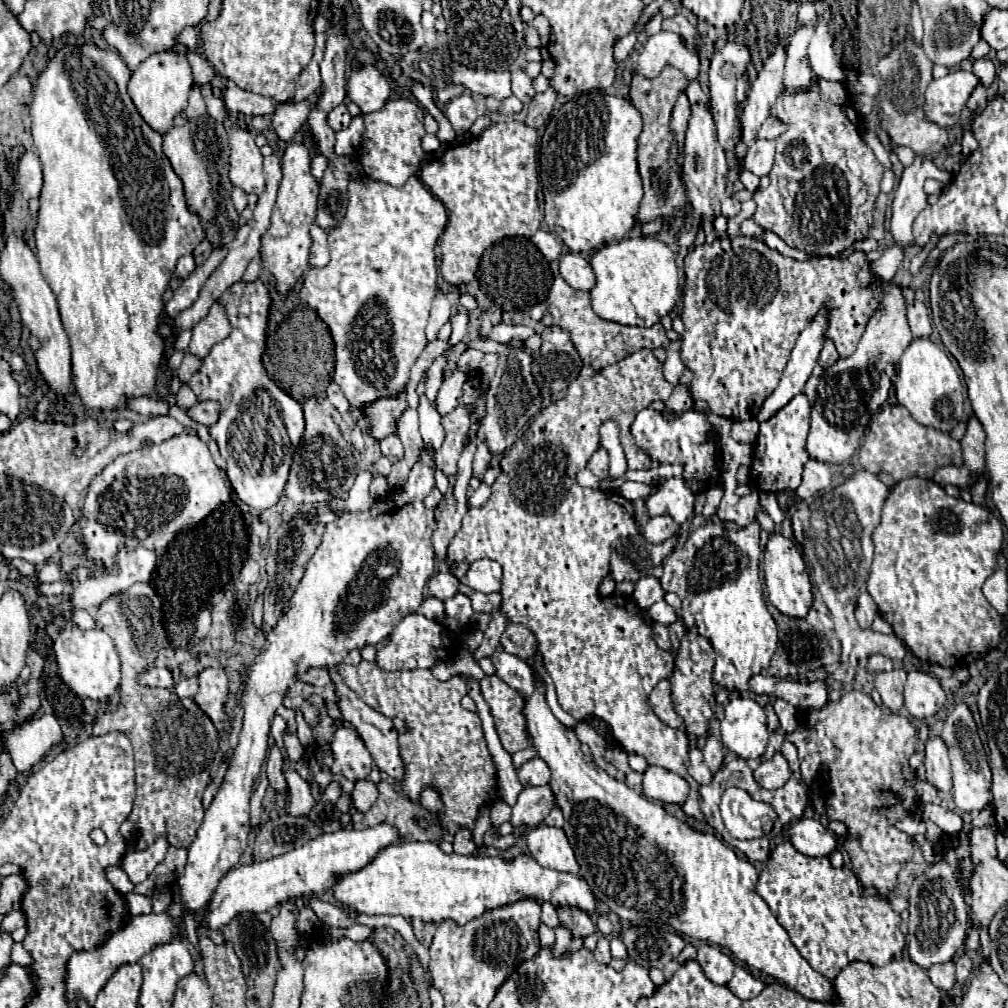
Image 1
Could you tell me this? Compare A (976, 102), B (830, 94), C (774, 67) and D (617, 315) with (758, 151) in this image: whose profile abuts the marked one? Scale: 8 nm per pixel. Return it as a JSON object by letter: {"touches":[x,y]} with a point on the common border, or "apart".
{"A":"apart","B":{"touches":[774,156]},"C":{"touches":[747,149]},"D":"apart"}

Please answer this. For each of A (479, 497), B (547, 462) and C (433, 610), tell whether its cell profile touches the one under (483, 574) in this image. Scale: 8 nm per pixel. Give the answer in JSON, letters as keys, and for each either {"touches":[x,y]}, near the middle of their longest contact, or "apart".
{"A":"apart","B":{"touches":[497,563]},"C":"apart"}

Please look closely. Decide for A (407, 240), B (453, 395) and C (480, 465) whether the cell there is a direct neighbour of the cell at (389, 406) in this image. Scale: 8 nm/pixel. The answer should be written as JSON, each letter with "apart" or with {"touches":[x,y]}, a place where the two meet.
{"A":{"touches":[382,396]},"B":"apart","C":"apart"}

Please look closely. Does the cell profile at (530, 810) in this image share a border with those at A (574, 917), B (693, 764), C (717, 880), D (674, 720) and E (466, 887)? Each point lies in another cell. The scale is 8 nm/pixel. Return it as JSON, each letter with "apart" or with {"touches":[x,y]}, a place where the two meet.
{"A":"apart","B":"apart","C":{"touches":[552,793]},"D":"apart","E":"apart"}

